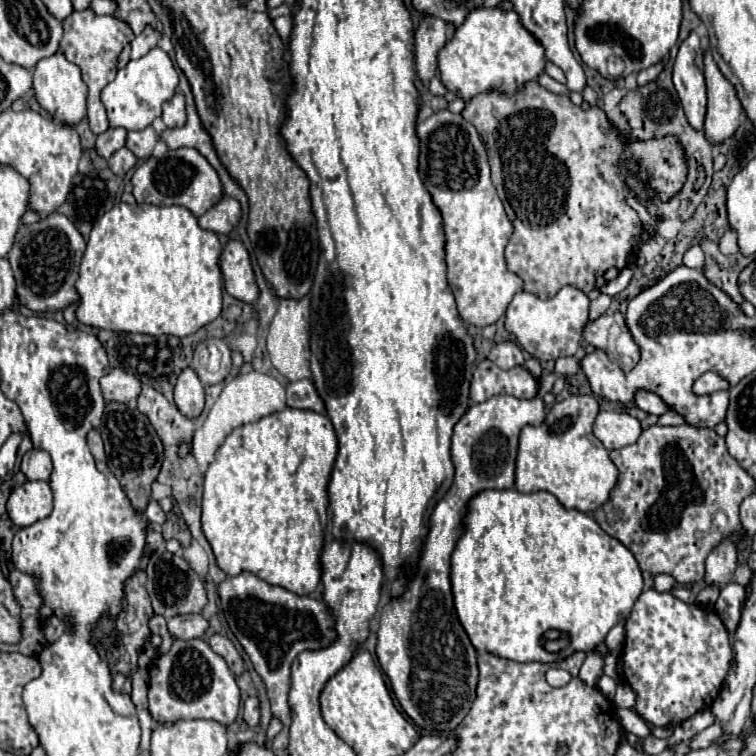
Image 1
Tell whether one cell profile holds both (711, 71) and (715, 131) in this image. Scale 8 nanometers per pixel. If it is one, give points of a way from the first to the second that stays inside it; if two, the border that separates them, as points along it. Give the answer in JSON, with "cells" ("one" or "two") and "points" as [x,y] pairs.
{"cells":"one","points":[[716,101]]}

